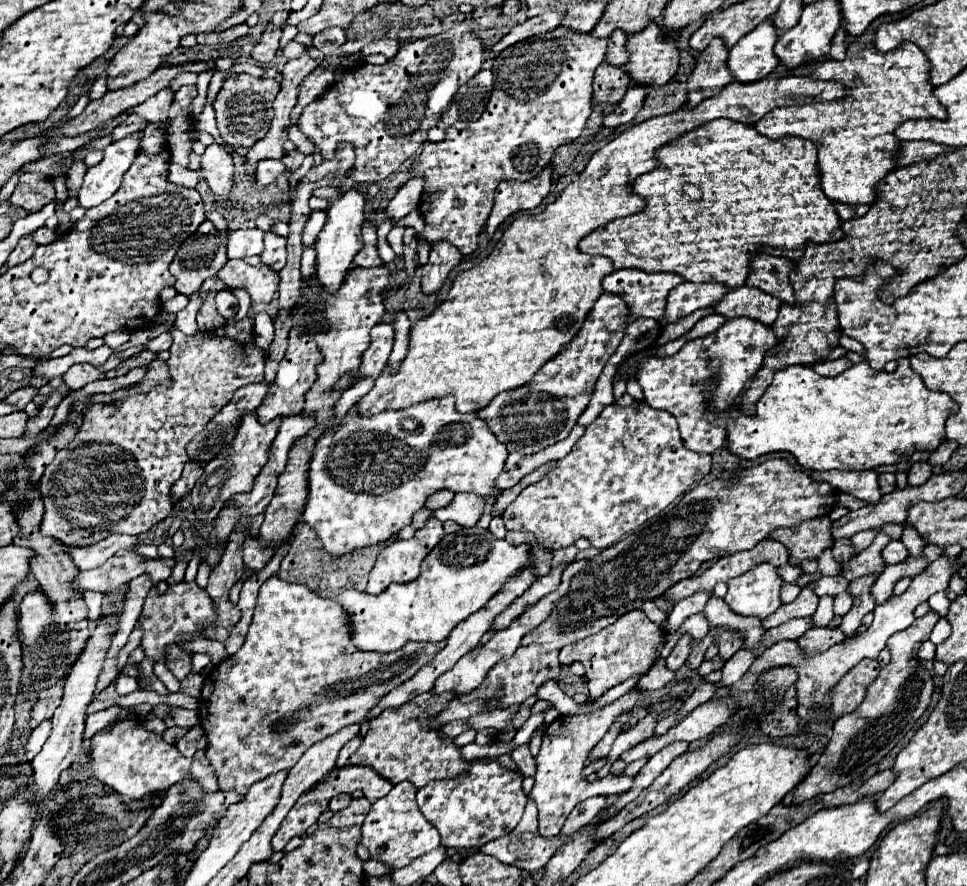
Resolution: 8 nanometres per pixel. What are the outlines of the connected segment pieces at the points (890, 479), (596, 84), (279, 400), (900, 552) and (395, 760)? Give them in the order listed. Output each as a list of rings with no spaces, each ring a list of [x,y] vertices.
[[[892,473],[879,474],[879,486],[882,495],[889,494],[889,492],[892,492],[893,488],[896,488],[897,486],[895,474]]]
[[[603,62],[593,80],[593,104],[597,102],[619,102],[623,94],[627,92],[631,80],[629,74],[625,74],[623,66],[613,66],[609,62]]]
[[[293,327],[289,332],[287,352],[283,360],[279,362],[277,376],[273,384],[269,386],[269,392],[263,400],[263,404],[257,408],[257,416],[261,422],[269,422],[275,416],[289,416],[293,412],[301,412],[305,404],[305,392],[315,384],[317,380],[317,366],[321,364],[321,352],[317,352],[315,343],[310,341],[309,334]]]
[[[891,540],[885,550],[883,550],[883,560],[885,564],[897,564],[897,562],[903,562],[907,558],[907,548],[903,546],[901,540]]]
[[[425,692],[399,708],[385,708],[381,716],[369,722],[369,732],[359,750],[349,758],[349,764],[369,766],[393,784],[409,780],[417,788],[423,788],[431,780],[445,780],[457,776],[457,772],[463,772],[469,762],[461,758],[461,752],[453,746],[453,740],[441,740],[437,736],[437,728],[425,728],[419,720],[413,720],[413,716],[419,716],[421,712],[441,712],[447,698],[449,696],[433,696],[431,692]]]

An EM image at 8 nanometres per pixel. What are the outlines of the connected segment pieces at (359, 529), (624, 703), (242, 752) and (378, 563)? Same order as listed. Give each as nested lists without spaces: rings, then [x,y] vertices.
[[[453,398],[431,400],[403,410],[385,410],[371,418],[361,418],[353,410],[349,410],[347,416],[351,418],[327,430],[315,442],[309,462],[309,498],[303,510],[303,522],[315,530],[327,554],[343,556],[389,540],[391,534],[409,526],[411,516],[425,506],[427,496],[441,488],[487,496],[487,506],[495,502],[499,490],[493,480],[507,460],[507,448],[489,432],[489,426],[481,418],[457,412],[453,408]]]
[[[631,690],[619,700],[615,700],[611,706],[605,706],[589,716],[559,716],[555,722],[551,722],[545,728],[543,734],[543,744],[541,750],[535,758],[537,762],[537,774],[535,774],[535,786],[531,792],[531,798],[537,804],[539,810],[539,832],[541,836],[555,836],[563,828],[569,812],[581,802],[591,796],[614,795],[625,792],[633,785],[634,776],[608,775],[601,780],[588,782],[583,778],[583,768],[585,768],[585,758],[589,756],[589,750],[603,738],[603,734],[609,730],[613,720],[621,714],[627,712],[635,706],[637,698],[641,696],[639,690]]]
[[[275,576],[261,584],[253,622],[243,646],[237,650],[237,654],[225,658],[209,672],[199,698],[199,718],[209,738],[205,754],[215,768],[221,790],[243,796],[251,784],[263,780],[265,776],[279,770],[289,770],[315,742],[339,732],[349,724],[365,724],[369,710],[385,694],[407,682],[447,644],[447,640],[431,642],[427,646],[409,642],[403,648],[389,652],[389,656],[353,650],[349,630],[339,630],[337,626],[339,616],[343,622],[345,612],[341,612],[341,606],[335,600],[319,598],[307,586],[289,584]]]
[[[429,518],[429,520],[425,522],[425,526],[415,532],[413,538],[409,538],[409,540],[397,540],[397,542],[393,542],[391,546],[383,548],[381,554],[377,556],[377,560],[375,560],[373,570],[369,572],[369,582],[367,582],[365,592],[377,594],[377,592],[381,592],[383,588],[387,588],[391,582],[409,582],[409,580],[415,580],[415,578],[419,576],[419,564],[421,564],[421,560],[435,548],[435,544],[437,544],[443,536],[445,536],[443,524],[441,524],[437,518]]]

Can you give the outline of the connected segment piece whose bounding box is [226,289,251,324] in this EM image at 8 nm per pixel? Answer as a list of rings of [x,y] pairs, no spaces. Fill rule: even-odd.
[[[239,289],[234,292],[234,295],[238,299],[239,310],[238,313],[235,315],[235,317],[232,318],[231,320],[228,320],[226,324],[233,324],[233,322],[243,319],[245,316],[247,316],[249,311],[249,307],[251,303],[249,294],[247,294],[245,290]]]

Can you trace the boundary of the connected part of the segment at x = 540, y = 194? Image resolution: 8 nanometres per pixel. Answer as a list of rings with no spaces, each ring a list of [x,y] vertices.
[[[551,164],[543,168],[535,178],[527,182],[517,182],[517,180],[505,180],[497,188],[495,204],[491,210],[491,216],[487,220],[487,232],[493,236],[495,228],[511,214],[519,210],[529,210],[541,204],[541,200],[549,194],[553,184],[553,168]]]

